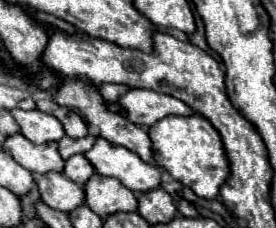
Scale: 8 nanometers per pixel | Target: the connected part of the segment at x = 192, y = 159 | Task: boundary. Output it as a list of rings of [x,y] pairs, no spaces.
[[[167,115],[149,127],[155,165],[167,171],[175,181],[193,189],[195,195],[215,199],[219,187],[229,179],[229,163],[215,127],[201,115]]]

